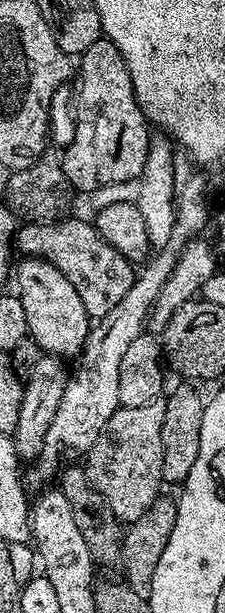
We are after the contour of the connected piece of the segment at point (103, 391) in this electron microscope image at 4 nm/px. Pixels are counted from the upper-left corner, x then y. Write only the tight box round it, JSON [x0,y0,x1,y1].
[29,174,209,484]

